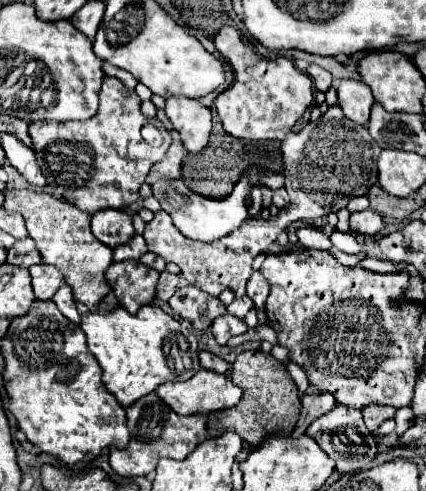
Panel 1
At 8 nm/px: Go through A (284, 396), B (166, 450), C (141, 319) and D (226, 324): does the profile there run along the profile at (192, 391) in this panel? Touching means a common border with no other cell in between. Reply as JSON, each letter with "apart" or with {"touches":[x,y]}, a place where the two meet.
{"A":{"touches":[236,404]},"B":{"touches":[174,410]},"C":{"touches":[178,381]},"D":"apart"}

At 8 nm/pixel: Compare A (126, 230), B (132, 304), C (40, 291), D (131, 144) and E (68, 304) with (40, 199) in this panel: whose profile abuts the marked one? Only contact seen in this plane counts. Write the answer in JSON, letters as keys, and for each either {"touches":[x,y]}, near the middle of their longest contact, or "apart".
{"A":{"touches":[95,236]},"B":{"touches":[105,279]},"C":{"touches":[55,268]},"D":{"touches":[75,206]},"E":{"touches":[71,290]}}

